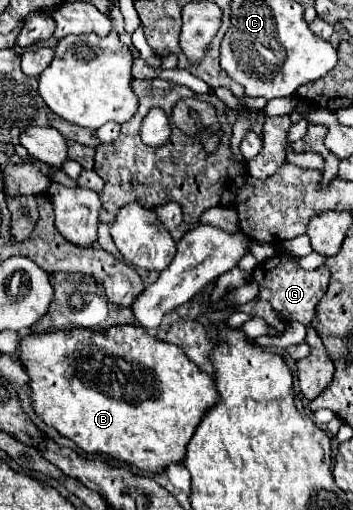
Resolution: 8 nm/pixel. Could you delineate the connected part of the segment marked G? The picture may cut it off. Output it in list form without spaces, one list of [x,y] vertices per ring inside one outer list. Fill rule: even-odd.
[[[280,252],[276,256],[260,262],[256,266],[256,270],[252,272],[250,280],[256,282],[258,288],[260,288],[258,298],[270,302],[272,308],[278,312],[278,316],[284,322],[298,320],[300,324],[308,326],[312,322],[312,316],[314,316],[314,306],[318,304],[318,300],[324,296],[324,292],[328,288],[330,272],[328,272],[326,266],[320,266],[320,268],[316,268],[312,272],[302,270],[298,266],[298,260],[296,258],[292,258],[288,252]]]

